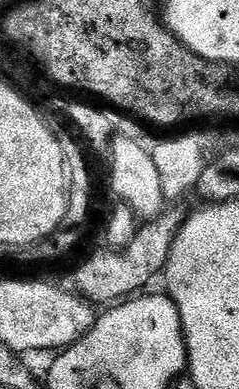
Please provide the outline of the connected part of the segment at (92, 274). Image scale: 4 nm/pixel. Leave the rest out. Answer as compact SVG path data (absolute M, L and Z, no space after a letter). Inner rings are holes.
M165 209L161 214L138 226L137 236L131 245L120 249L104 249L97 251L90 259L85 259L77 267L76 294L82 299L94 304L113 305L124 297L138 294L153 278L160 276L165 270L165 262L173 248L175 237L179 233L183 222L182 212ZM143 287L143 288L140 288Z

